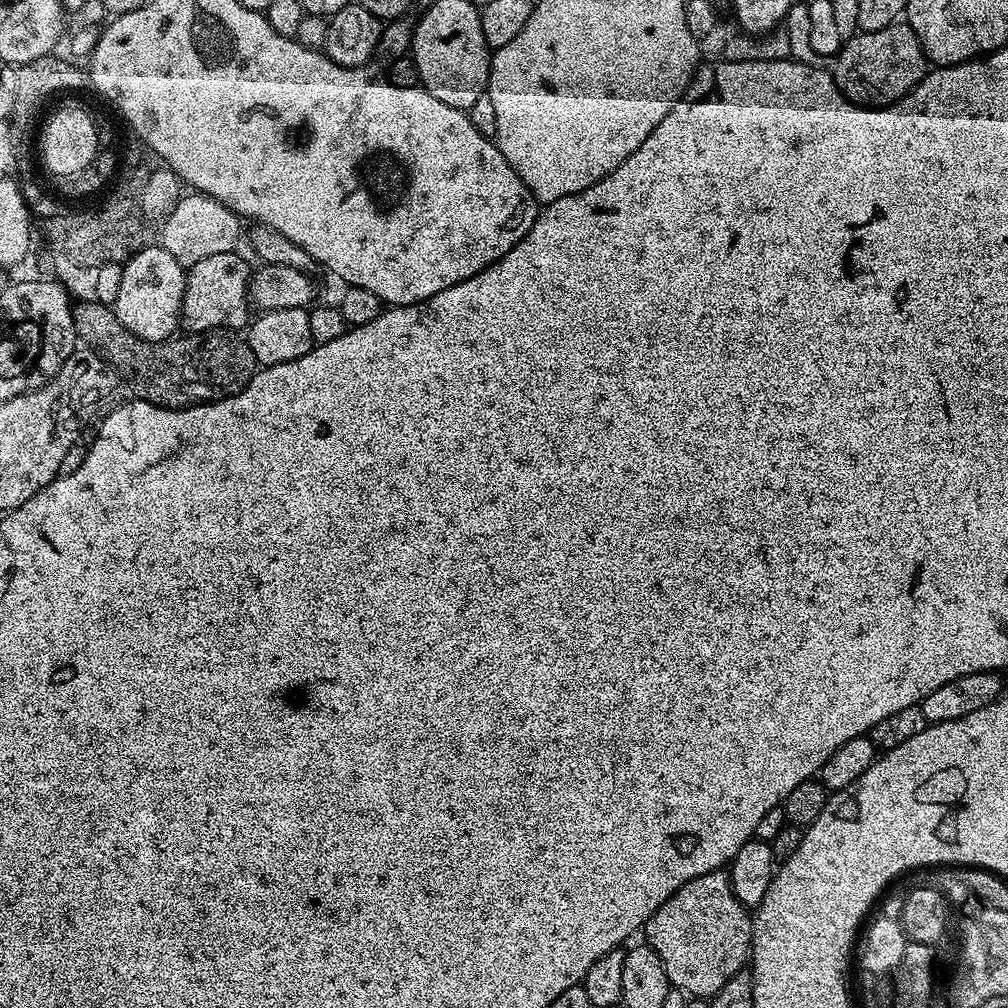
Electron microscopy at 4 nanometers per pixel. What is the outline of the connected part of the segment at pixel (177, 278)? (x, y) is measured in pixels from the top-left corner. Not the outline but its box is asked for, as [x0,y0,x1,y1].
[114,246,186,342]

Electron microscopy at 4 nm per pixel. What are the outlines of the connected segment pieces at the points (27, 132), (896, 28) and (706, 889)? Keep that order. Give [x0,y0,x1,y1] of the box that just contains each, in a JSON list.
[[6,54,90,224],[830,22,930,108],[642,871,752,998]]

